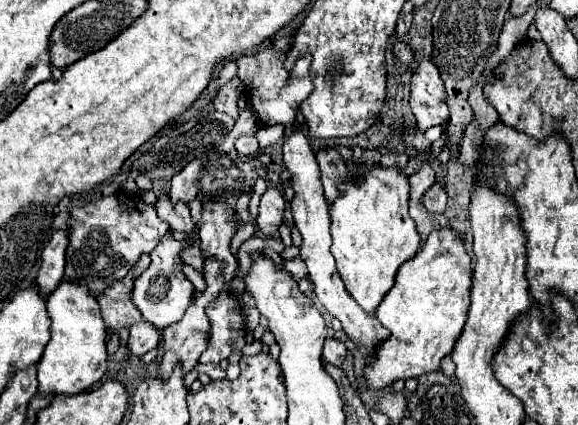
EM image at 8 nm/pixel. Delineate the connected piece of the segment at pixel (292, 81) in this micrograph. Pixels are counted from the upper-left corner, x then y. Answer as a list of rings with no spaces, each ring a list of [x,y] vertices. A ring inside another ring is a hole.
[[[265,48],[263,52],[247,54],[247,56],[241,56],[239,60],[235,60],[239,66],[237,76],[241,78],[245,92],[249,94],[249,100],[265,126],[293,124],[299,104],[313,92],[313,82],[309,78],[311,56],[297,60],[297,66],[293,68],[293,72],[287,72],[283,68],[283,60],[285,60],[285,54],[279,54],[275,48]]]

